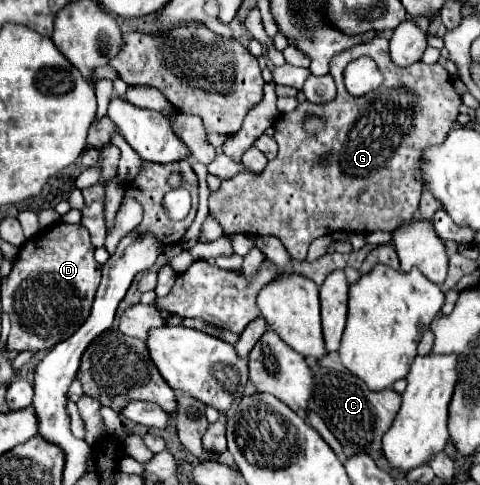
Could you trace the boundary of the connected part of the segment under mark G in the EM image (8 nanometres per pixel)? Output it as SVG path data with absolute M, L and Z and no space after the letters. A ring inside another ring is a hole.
M377 35L369 43L337 53L329 67L329 73L337 85L337 97L325 105L303 101L295 111L279 115L273 135L279 145L279 155L267 163L263 173L255 175L243 171L231 179L221 181L221 187L209 195L209 215L223 227L225 235L273 235L281 239L293 259L301 261L305 259L311 241L321 235L331 235L335 231L395 231L401 221L409 221L415 215L423 191L421 181L417 181L417 165L421 165L419 155L429 145L439 145L459 115L461 99L451 85L449 73L441 65L425 65L423 61L417 61L405 69L393 65L389 59L387 39L383 35ZM361 55L375 59L385 81L377 91L365 97L353 97L343 85L343 69L351 59ZM305 113L323 117L327 123L325 131L319 135L305 135L301 127Z

